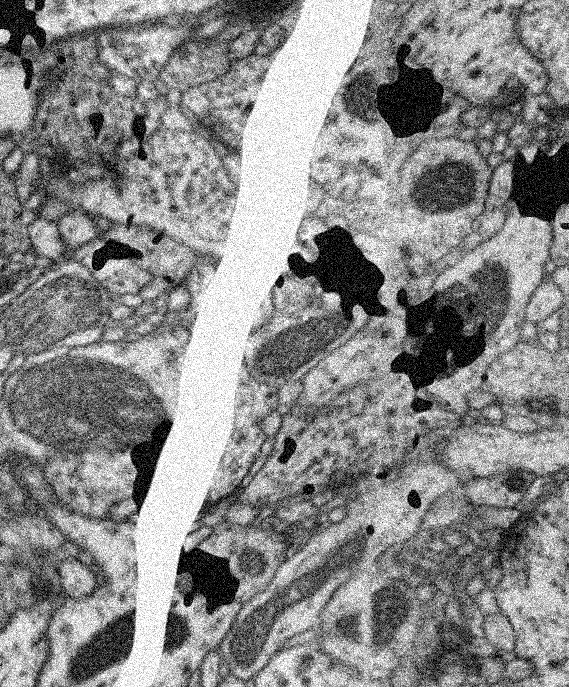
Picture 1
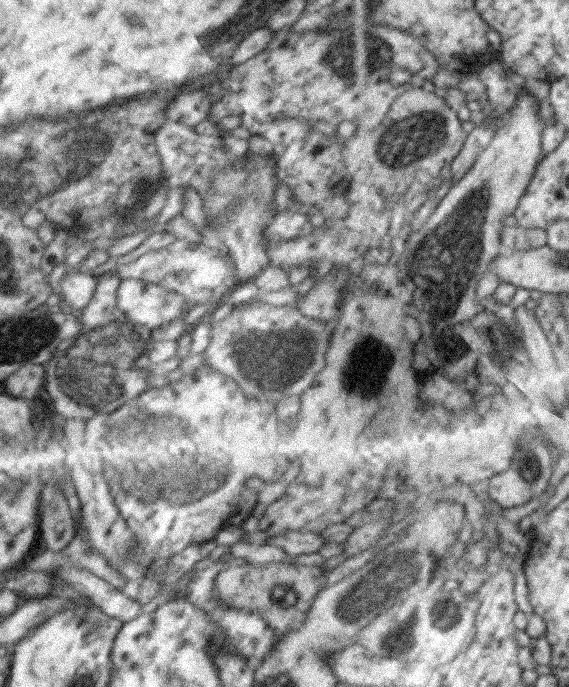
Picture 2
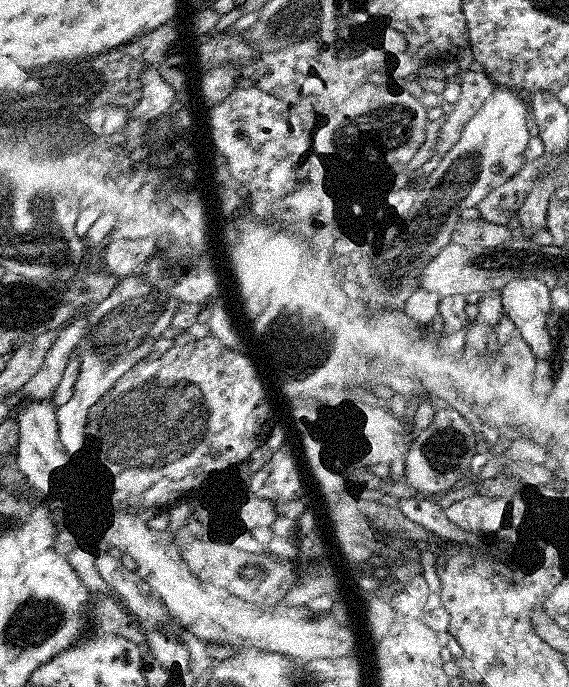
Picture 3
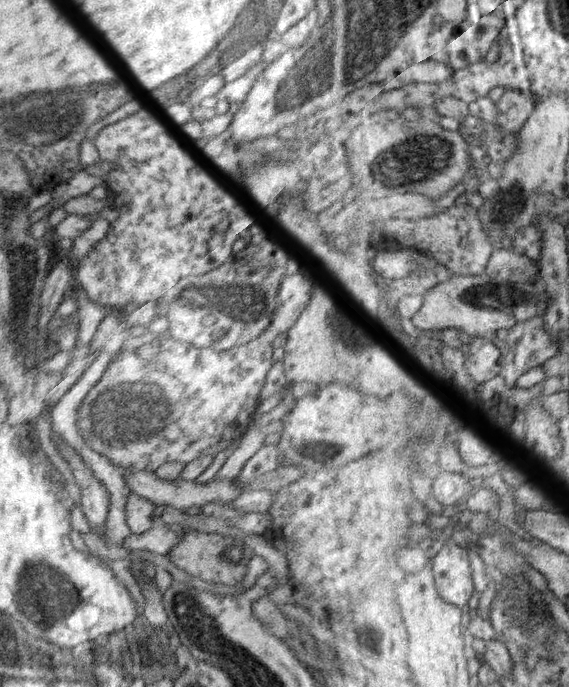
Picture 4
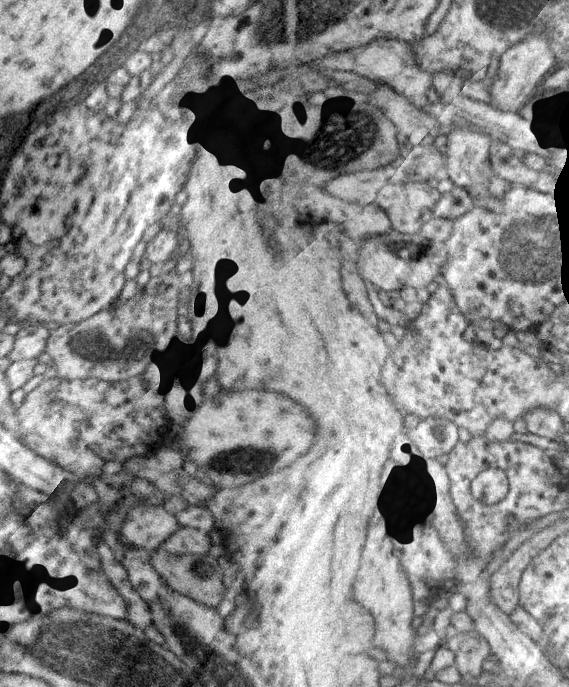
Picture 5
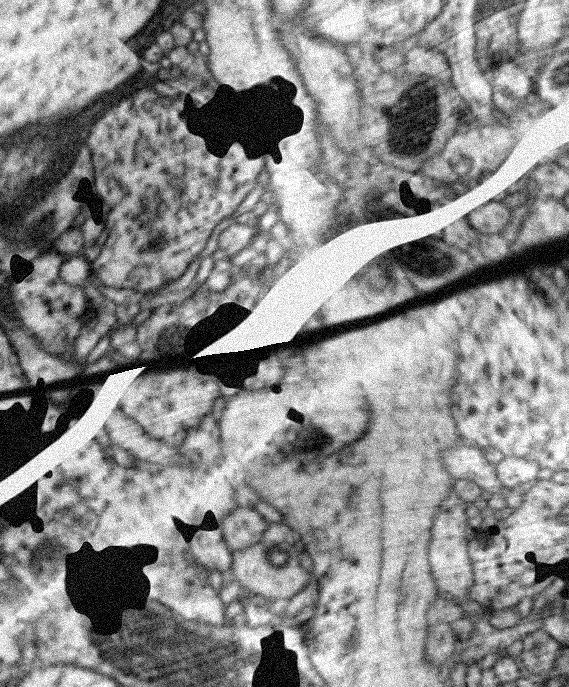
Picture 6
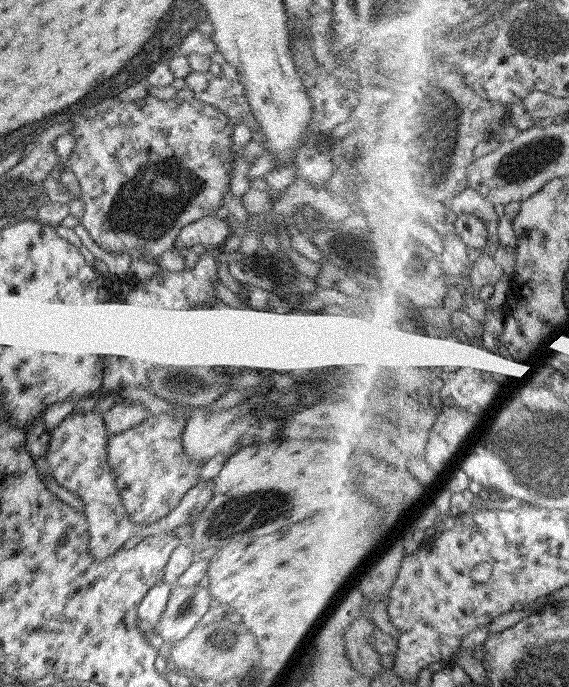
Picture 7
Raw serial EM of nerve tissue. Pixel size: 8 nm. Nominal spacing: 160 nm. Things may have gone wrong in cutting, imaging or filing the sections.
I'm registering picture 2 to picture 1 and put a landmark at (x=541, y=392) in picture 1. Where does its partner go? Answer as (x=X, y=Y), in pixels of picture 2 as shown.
(x=515, y=357)

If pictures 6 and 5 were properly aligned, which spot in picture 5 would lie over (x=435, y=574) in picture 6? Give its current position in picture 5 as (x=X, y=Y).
(x=364, y=582)

